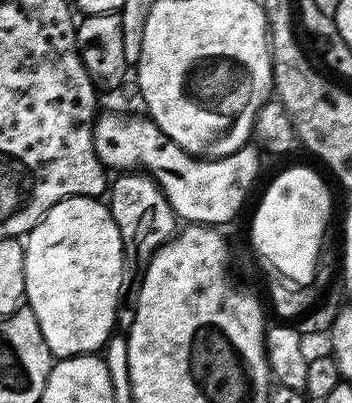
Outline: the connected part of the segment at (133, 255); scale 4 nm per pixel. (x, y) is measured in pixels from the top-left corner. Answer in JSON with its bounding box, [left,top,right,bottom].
[109,173,177,319]

